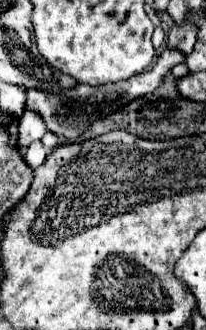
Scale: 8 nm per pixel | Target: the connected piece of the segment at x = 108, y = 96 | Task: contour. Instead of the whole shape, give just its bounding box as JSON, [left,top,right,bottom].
[24,49,184,141]

